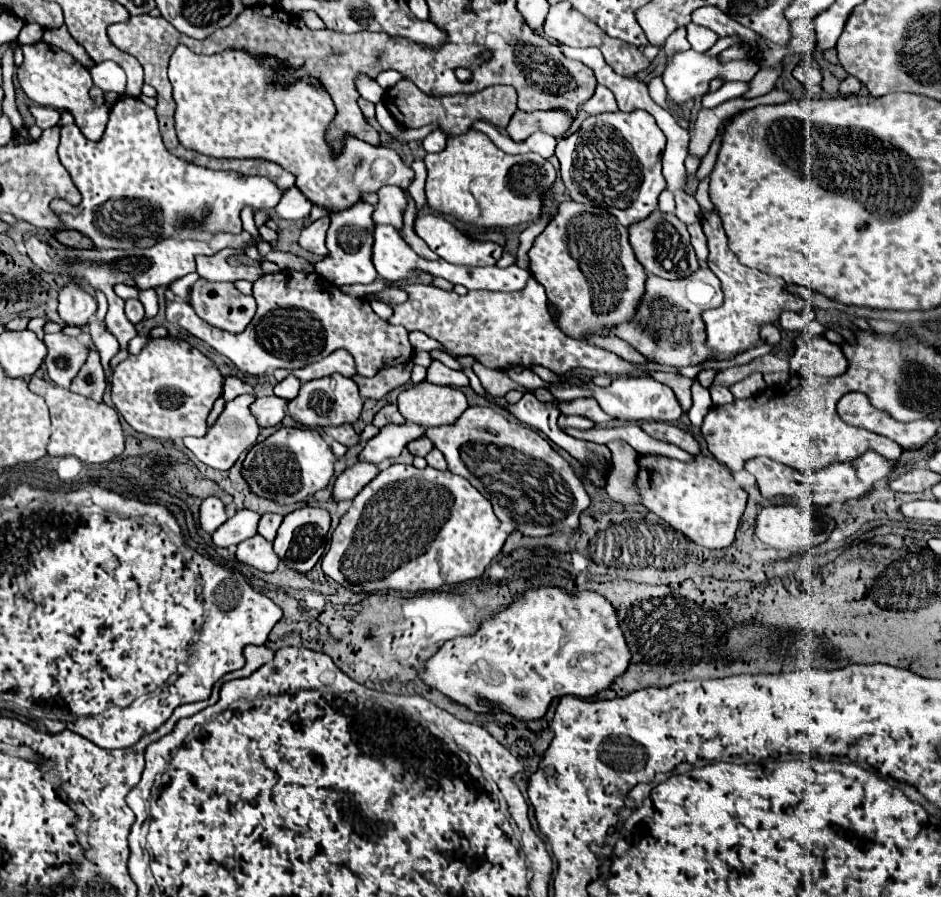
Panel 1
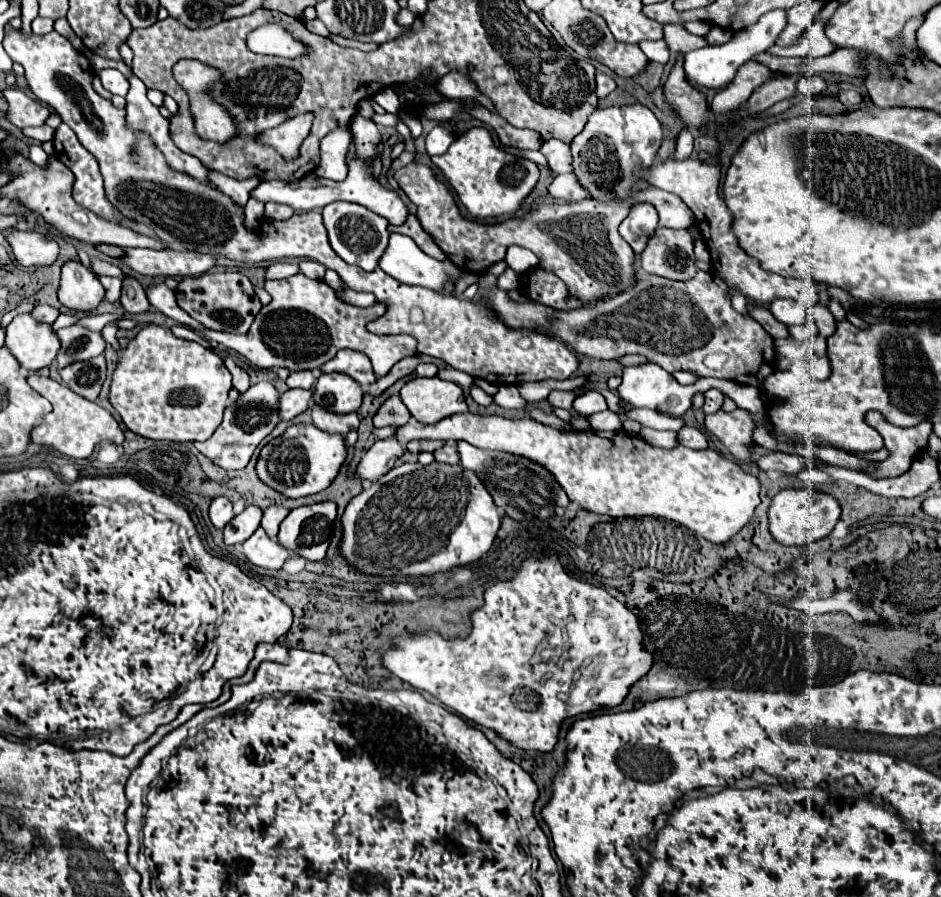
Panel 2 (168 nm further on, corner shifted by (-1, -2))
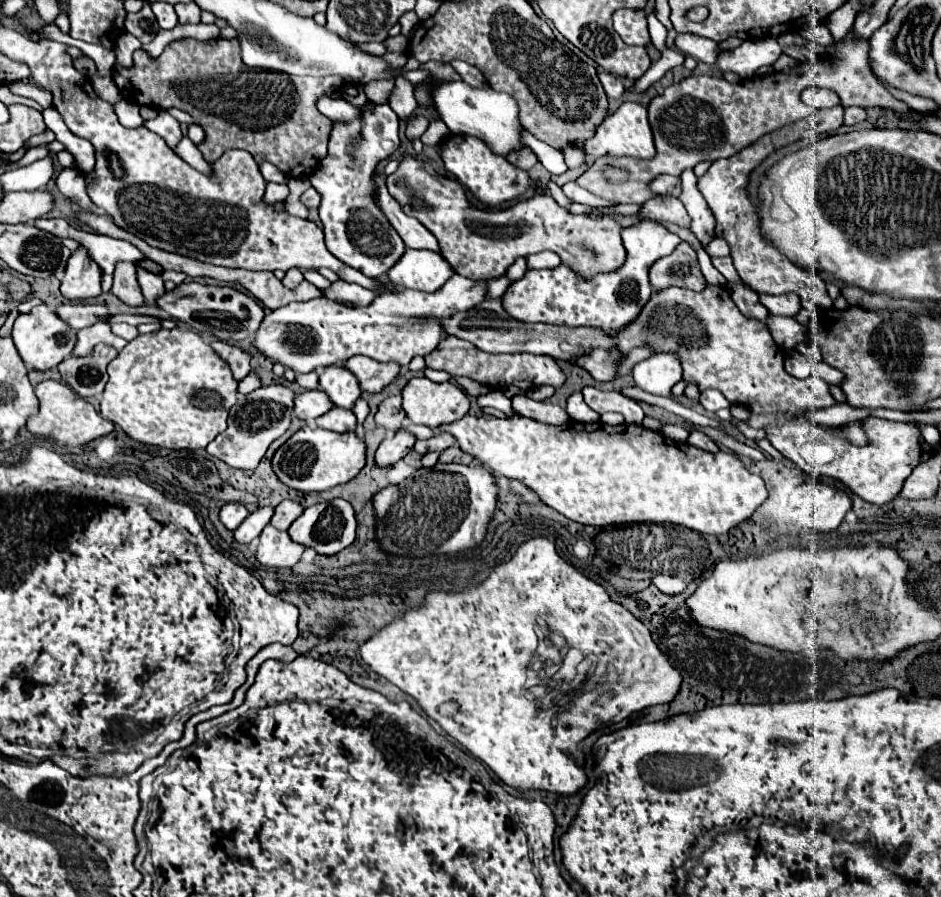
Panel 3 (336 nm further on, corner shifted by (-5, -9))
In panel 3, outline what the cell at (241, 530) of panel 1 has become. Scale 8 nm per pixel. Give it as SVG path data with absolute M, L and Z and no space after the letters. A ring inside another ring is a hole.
M258 507L258 509L256 509L254 513L250 513L250 515L242 521L242 525L234 531L236 541L238 541L238 543L250 543L250 541L254 541L254 539L262 533L262 529L270 523L272 515L274 515L274 509L272 509L272 507Z

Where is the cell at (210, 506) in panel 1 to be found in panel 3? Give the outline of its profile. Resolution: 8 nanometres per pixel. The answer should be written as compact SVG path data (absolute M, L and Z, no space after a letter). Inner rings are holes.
M226 503L224 507L222 507L222 511L220 511L220 519L222 519L222 523L230 529L230 531L234 531L246 517L248 517L248 509L246 509L246 505L242 505L242 503Z

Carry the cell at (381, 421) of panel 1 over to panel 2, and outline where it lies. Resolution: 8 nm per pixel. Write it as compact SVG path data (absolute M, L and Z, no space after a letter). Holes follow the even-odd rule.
M390 396L380 410L374 416L374 426L376 428L384 428L384 426L392 426L392 424L404 424L410 420L410 412L408 408L402 404L400 396Z

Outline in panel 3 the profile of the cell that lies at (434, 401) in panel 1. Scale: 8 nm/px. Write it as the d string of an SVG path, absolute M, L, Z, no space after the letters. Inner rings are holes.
M426 377L410 379L402 389L402 399L408 419L432 429L462 419L470 407L460 387L452 383L432 383Z

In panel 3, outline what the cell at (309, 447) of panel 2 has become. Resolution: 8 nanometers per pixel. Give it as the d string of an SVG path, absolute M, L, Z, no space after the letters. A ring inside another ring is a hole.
M302 427L294 433L274 455L272 459L274 473L282 483L294 487L298 491L326 491L336 485L348 483L352 477L360 473L366 463L366 443L356 433L334 433L324 431L320 427Z

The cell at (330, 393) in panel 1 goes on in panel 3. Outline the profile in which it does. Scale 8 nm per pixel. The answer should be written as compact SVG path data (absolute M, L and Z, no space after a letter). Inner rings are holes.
M330 365L320 375L320 389L344 409L350 409L354 401L362 395L358 379L344 365Z

